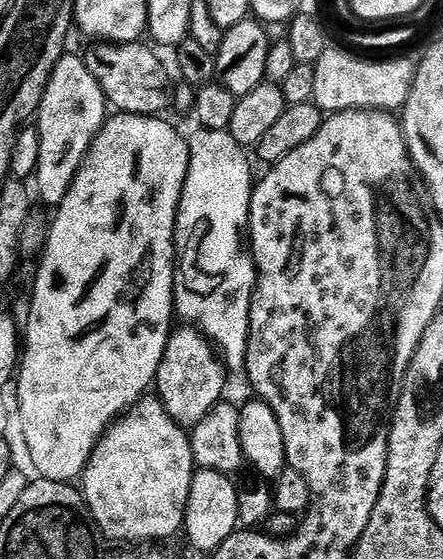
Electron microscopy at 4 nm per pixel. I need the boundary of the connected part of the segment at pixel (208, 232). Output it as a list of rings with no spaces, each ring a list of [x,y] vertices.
[[[199,129],[196,132],[196,135],[190,136],[189,139],[187,176],[183,182],[183,192],[179,198],[179,212],[175,215],[175,310],[178,318],[183,318],[183,321],[194,325],[198,330],[202,331],[220,352],[239,351],[239,353],[243,353],[247,350],[247,318],[251,308],[251,294],[255,292],[256,277],[255,264],[250,254],[245,250],[247,210],[251,207],[251,193],[253,190],[251,167],[247,164],[248,152],[239,146],[239,142],[234,139],[230,131],[205,131]]]

